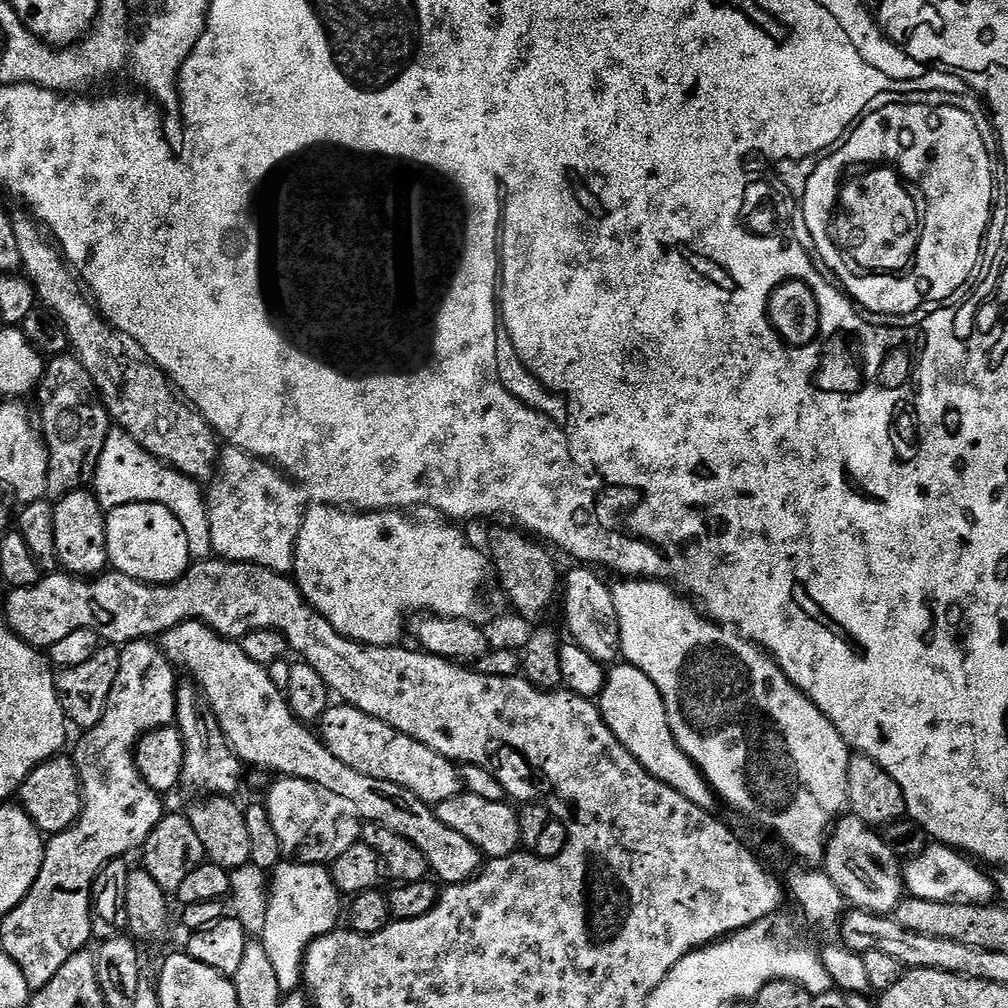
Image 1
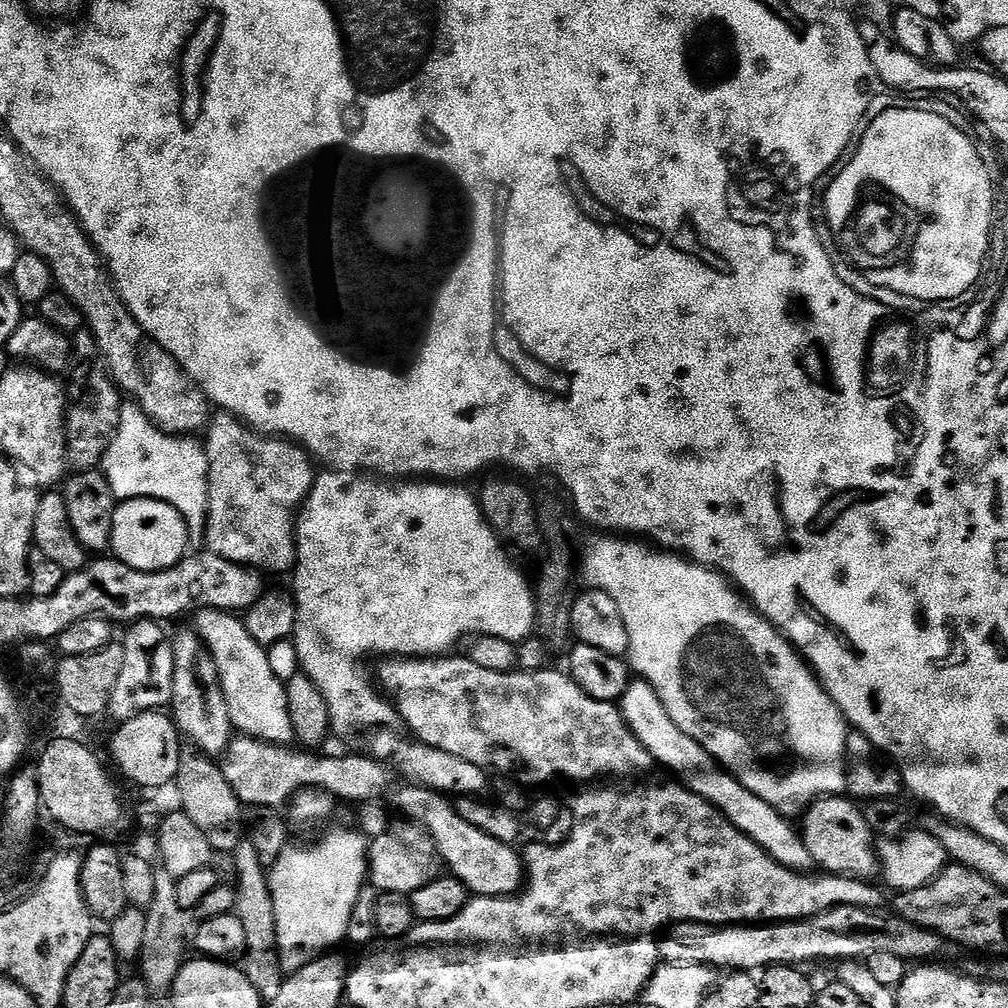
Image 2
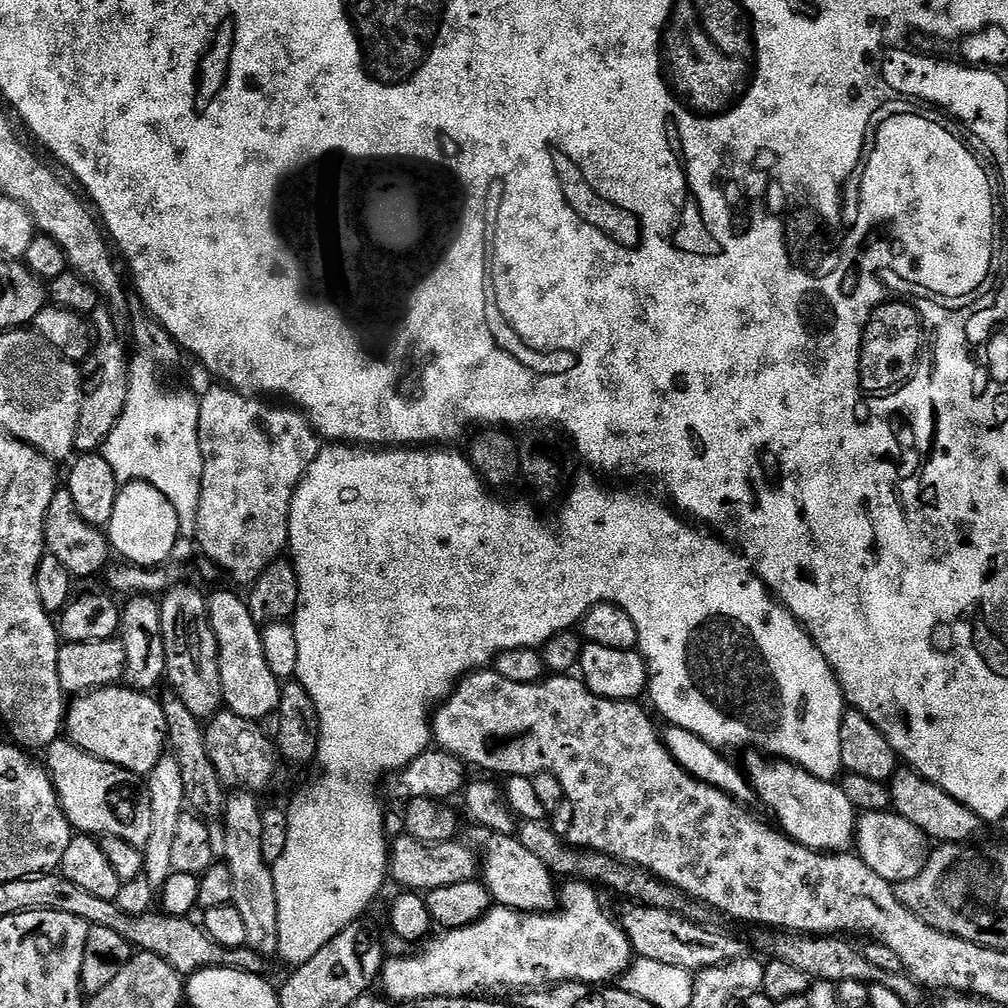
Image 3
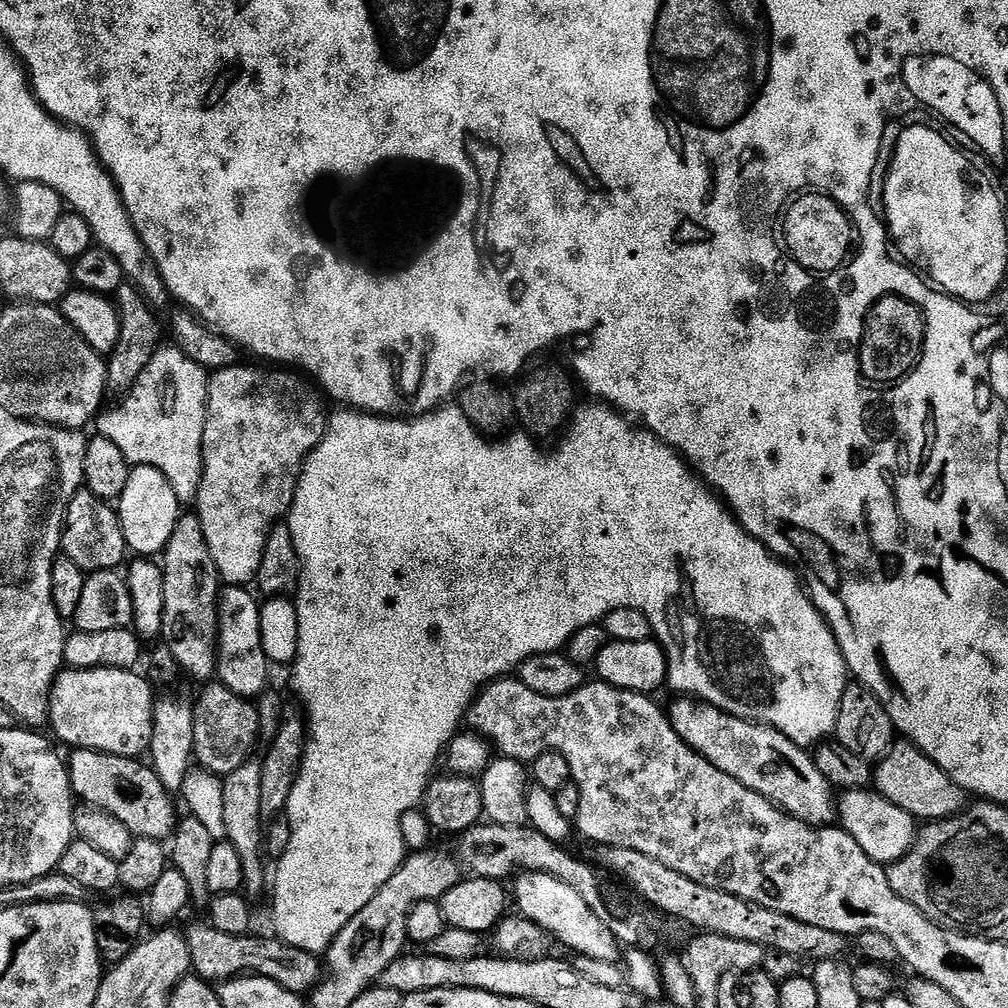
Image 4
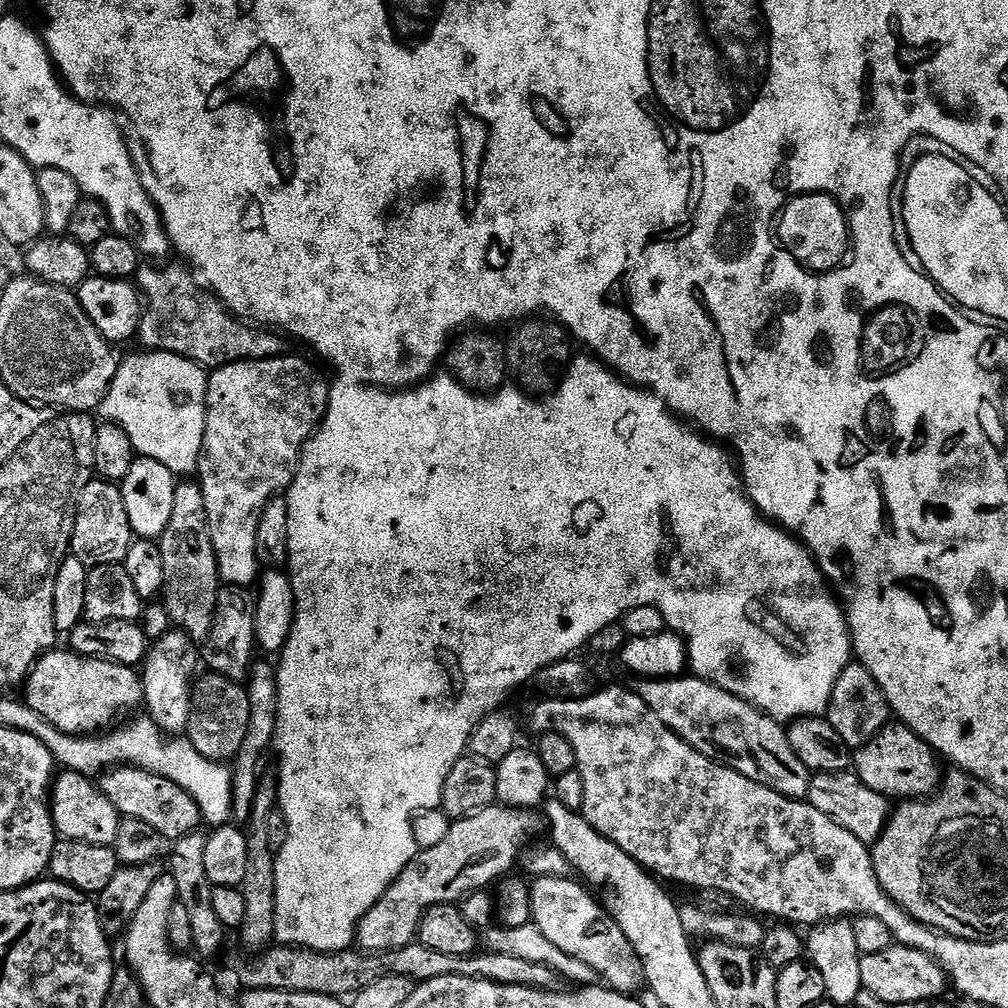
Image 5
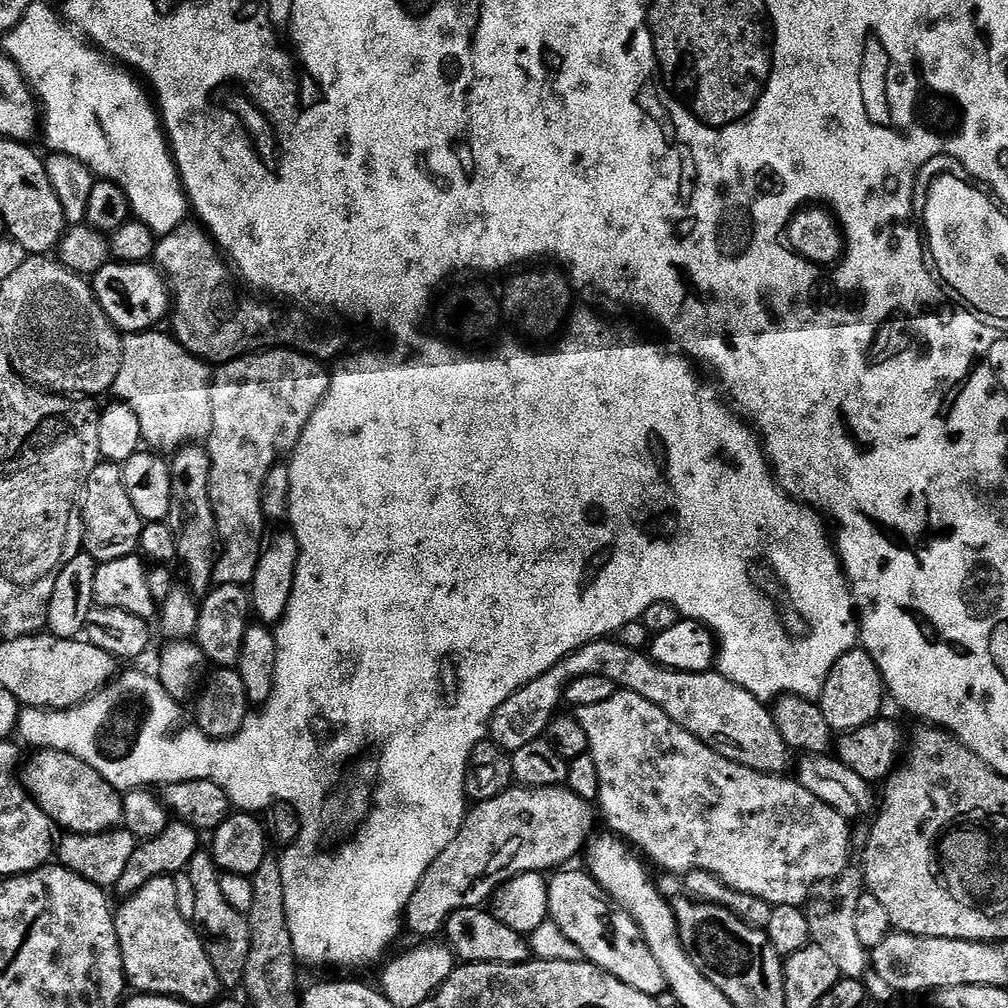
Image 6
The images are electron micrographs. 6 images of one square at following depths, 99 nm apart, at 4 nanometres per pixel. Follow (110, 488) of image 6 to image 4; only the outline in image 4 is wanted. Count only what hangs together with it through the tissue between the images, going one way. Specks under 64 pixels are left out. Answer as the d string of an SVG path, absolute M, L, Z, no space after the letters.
M81 490L70 502L68 512L64 516L64 537L60 543L63 555L70 558L70 562L74 562L74 566L78 566L85 574L93 572L111 572L119 569L125 563L124 555L129 555L130 549L124 531L120 525L119 511L109 501L99 500L92 492Z

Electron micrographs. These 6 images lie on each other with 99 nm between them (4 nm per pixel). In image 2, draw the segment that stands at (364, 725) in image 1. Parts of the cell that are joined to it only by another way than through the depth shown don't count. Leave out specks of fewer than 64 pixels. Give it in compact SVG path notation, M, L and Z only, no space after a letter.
M379 729L375 731L370 742L369 753L378 760L390 763L398 772L406 776L405 779L417 783L420 787L434 789L447 796L462 798L483 797L487 788L489 791L489 773L464 758L455 757L446 751L428 747L420 741L398 736L393 729Z

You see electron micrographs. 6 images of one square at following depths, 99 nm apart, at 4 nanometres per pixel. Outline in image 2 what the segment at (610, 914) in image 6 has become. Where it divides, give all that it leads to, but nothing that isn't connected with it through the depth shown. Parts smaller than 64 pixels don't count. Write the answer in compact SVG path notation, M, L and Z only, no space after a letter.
M413 782L404 785L391 789L391 807L396 807L403 819L415 820L432 835L436 843L436 856L442 861L443 867L451 875L457 876L473 897L515 896L521 891L520 883L523 880L525 883L526 868L524 872L524 864L513 845L490 838L490 834L478 830L478 826L470 826L466 818L457 814L455 803L444 793L420 787Z

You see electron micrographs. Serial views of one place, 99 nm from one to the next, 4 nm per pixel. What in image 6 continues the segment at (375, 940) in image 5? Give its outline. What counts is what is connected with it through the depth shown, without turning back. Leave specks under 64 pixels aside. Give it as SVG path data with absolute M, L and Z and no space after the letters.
M513 786L507 788L498 798L479 801L465 815L464 825L460 828L460 833L452 839L450 846L446 846L446 850L442 850L442 854L438 854L438 858L432 860L422 882L418 882L418 890L414 890L414 894L408 903L407 931L409 928L414 935L420 936L416 938L435 937L432 935L435 932L437 935L443 929L450 914L454 914L463 908L481 907L495 893L497 888L503 886L518 873L548 874L567 865L564 864L567 860L574 859L579 852L581 855L582 849L593 835L592 812L594 816L593 805L572 792L567 786L558 788Z

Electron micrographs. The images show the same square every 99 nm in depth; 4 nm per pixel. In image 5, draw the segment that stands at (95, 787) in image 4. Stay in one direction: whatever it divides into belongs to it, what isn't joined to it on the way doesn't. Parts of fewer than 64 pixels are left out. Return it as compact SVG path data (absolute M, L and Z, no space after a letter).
M117 766L99 777L98 785L124 818L138 818L160 831L169 842L186 838L202 828L200 806L189 792L182 790L170 778L131 766Z

